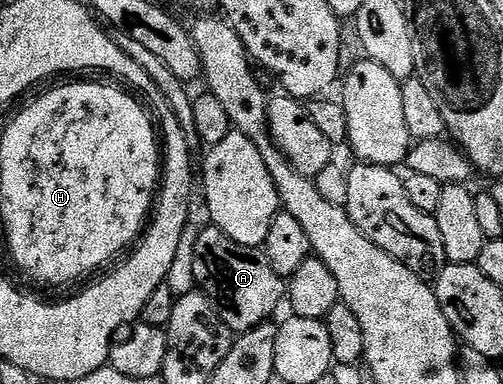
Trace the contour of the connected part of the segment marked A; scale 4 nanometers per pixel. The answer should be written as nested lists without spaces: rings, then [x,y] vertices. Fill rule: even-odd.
[[[211,224],[205,226],[205,230],[201,229],[197,233],[194,244],[194,276],[197,287],[216,305],[216,311],[220,313],[222,320],[231,330],[237,335],[245,334],[255,326],[261,326],[269,321],[273,317],[271,314],[279,308],[280,302],[282,306],[286,298],[285,279],[280,278],[278,272],[274,272],[274,268],[270,268],[270,260],[266,260],[263,249],[243,246],[230,240],[226,232],[217,230],[215,226]]]

